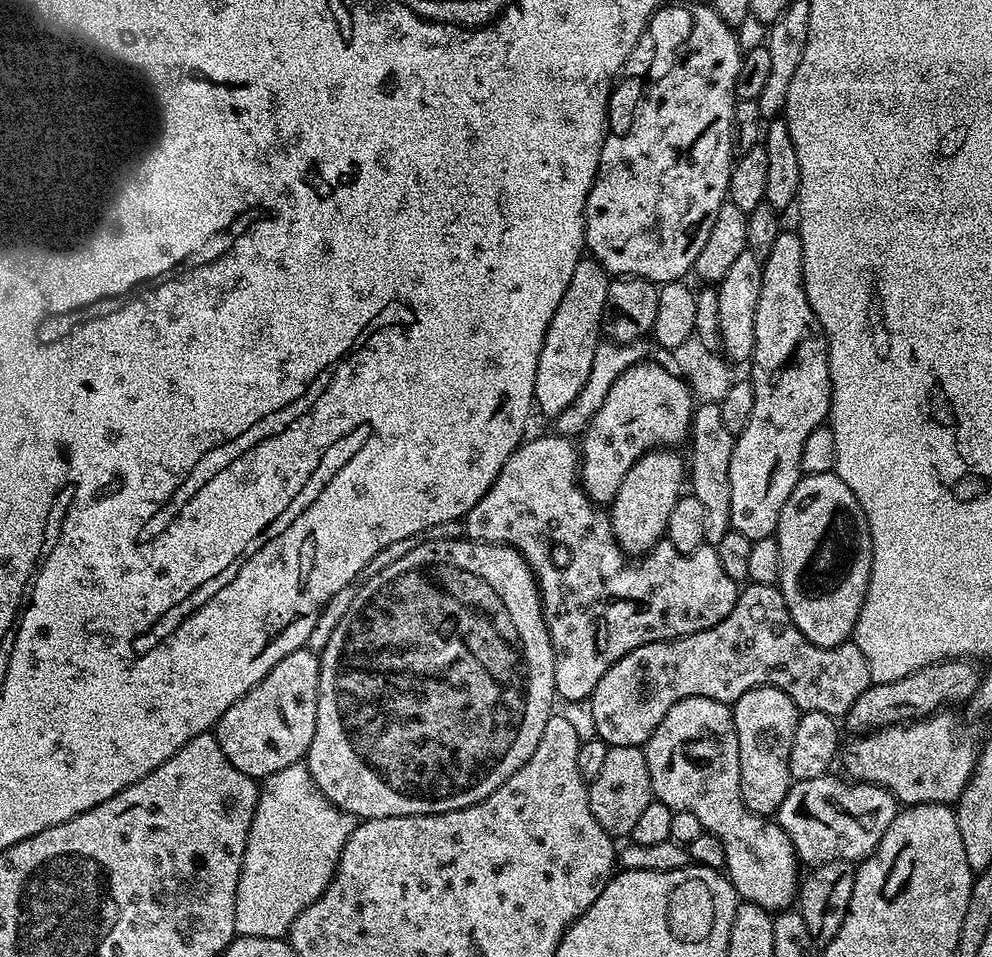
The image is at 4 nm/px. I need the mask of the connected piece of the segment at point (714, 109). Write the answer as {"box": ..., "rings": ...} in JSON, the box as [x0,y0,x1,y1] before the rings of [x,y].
{"box":[584,3,741,286],"rings":[[[707,3],[672,4],[669,8],[668,5],[662,6],[654,13],[638,46],[634,46],[630,58],[624,63],[624,71],[617,79],[612,96],[608,99],[608,130],[600,148],[600,165],[596,171],[596,180],[592,183],[584,211],[584,239],[587,251],[591,259],[598,261],[613,277],[637,276],[659,286],[669,284],[671,280],[684,280],[687,272],[689,275],[695,269],[698,253],[702,251],[702,245],[710,235],[710,226],[714,226],[714,214],[718,214],[718,206],[726,203],[728,195],[728,179],[734,159],[732,123],[737,102],[736,79],[741,55],[734,29]]]}

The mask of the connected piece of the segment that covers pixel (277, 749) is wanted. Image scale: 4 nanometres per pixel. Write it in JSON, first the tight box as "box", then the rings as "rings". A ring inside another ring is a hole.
{"box":[214,646,320,778],"rings":[[[305,646],[286,654],[262,682],[258,682],[217,722],[214,735],[222,754],[242,774],[263,778],[286,766],[301,763],[308,755],[318,718],[320,658]]]}

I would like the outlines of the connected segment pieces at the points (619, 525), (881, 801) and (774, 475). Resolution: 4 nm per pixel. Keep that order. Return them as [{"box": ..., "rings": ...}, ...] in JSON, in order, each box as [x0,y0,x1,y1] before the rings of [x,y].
[{"box":[610,450,686,558],"rings":[[[653,450],[647,452],[634,464],[622,478],[622,486],[618,486],[618,494],[610,505],[612,529],[616,542],[629,557],[639,558],[650,551],[659,540],[665,539],[670,510],[674,510],[674,502],[678,502],[682,489],[686,484],[686,460],[676,450]]]},{"box":[774,774,898,866],"rings":[[[835,774],[798,780],[790,786],[786,798],[782,798],[782,806],[775,812],[774,819],[790,838],[796,851],[796,859],[801,865],[815,866],[835,860],[863,862],[878,846],[878,842],[882,842],[882,834],[886,834],[890,822],[894,822],[898,801],[890,792],[879,784],[844,780],[839,780]]]},{"box":[730,230,832,540],"rings":[[[781,230],[770,254],[762,263],[762,290],[758,294],[754,350],[750,361],[754,410],[750,410],[750,422],[746,422],[746,426],[735,437],[730,458],[730,528],[738,534],[746,534],[746,538],[751,540],[776,535],[782,506],[786,506],[786,498],[790,498],[802,475],[802,446],[810,430],[821,427],[829,419],[832,406],[828,340],[810,306],[810,298],[806,298],[799,231]]]}]

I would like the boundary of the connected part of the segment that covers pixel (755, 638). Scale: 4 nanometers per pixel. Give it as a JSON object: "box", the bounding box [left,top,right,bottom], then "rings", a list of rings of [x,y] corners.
{"box":[590,582,872,748],"rings":[[[748,582],[739,589],[734,610],[730,610],[730,614],[726,614],[722,622],[698,634],[690,634],[677,640],[638,646],[633,652],[614,662],[614,666],[610,666],[606,674],[602,674],[590,699],[597,737],[605,744],[617,748],[647,744],[654,730],[658,730],[658,722],[666,718],[666,710],[691,696],[735,702],[751,688],[771,686],[781,688],[796,703],[800,712],[824,712],[827,716],[844,718],[847,717],[850,706],[858,702],[858,698],[871,683],[872,676],[868,673],[866,658],[862,658],[862,650],[858,650],[854,642],[845,642],[833,648],[814,646],[814,642],[810,642],[802,634],[802,630],[794,626],[794,618],[790,618],[786,598],[777,585]]]}

